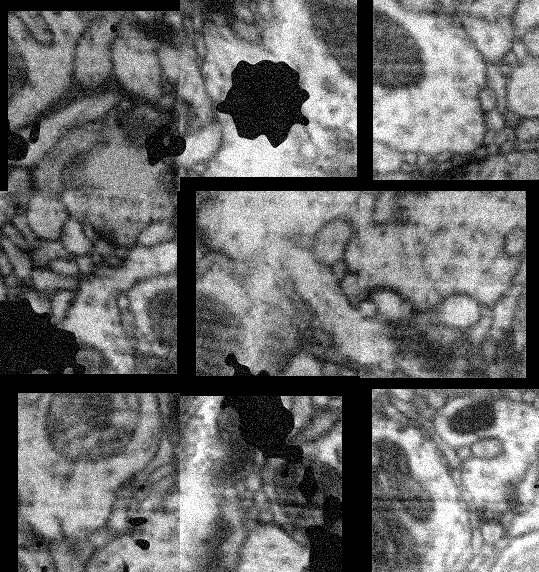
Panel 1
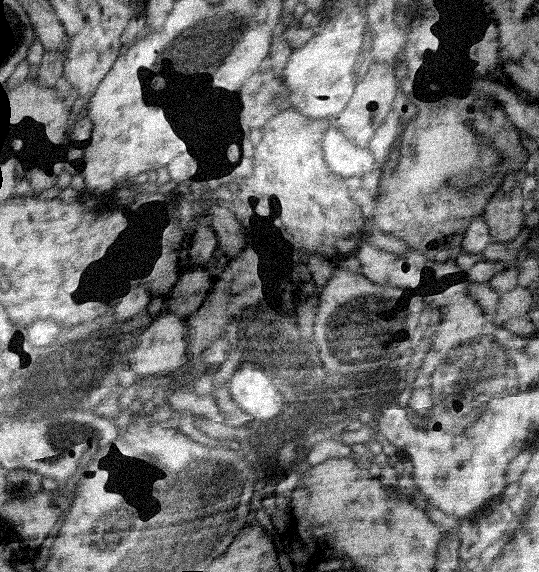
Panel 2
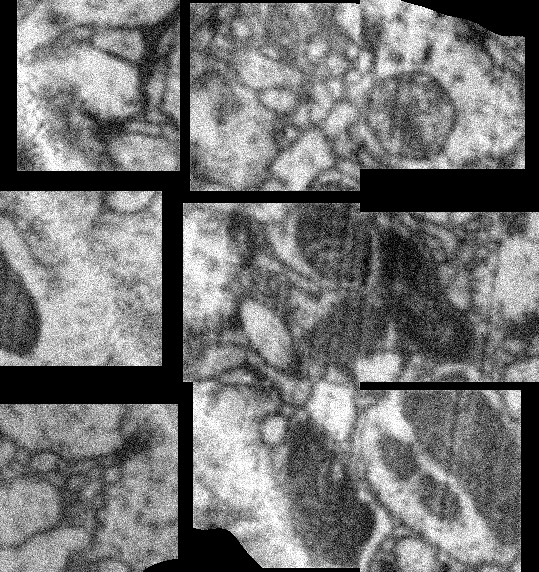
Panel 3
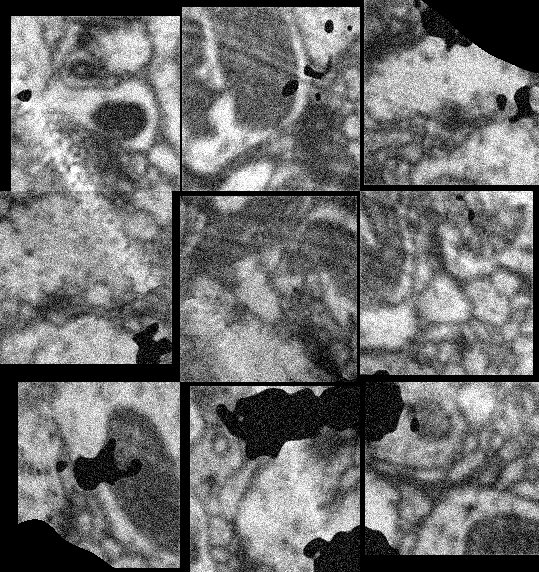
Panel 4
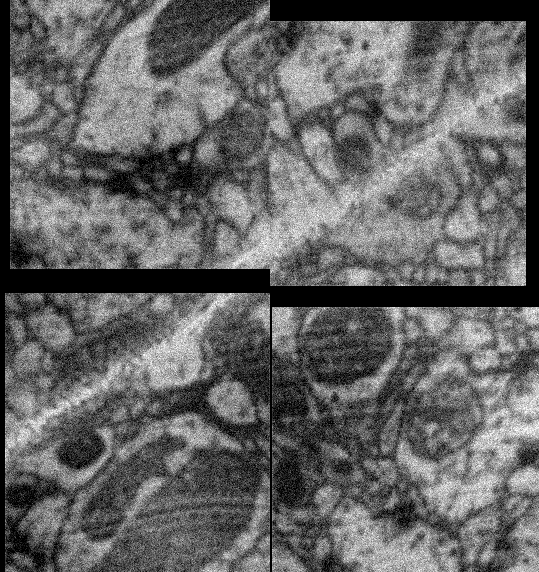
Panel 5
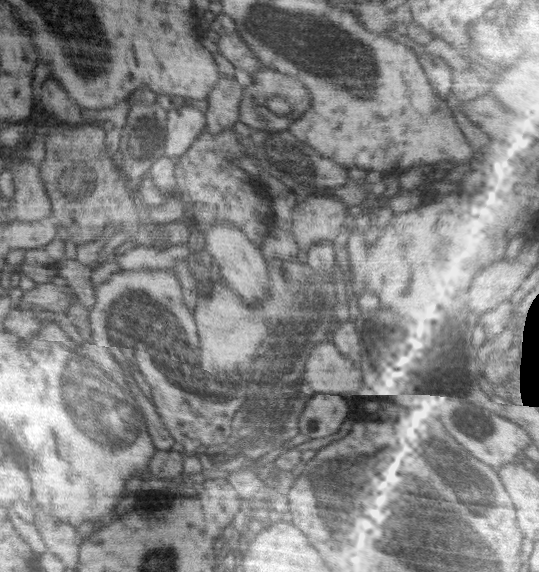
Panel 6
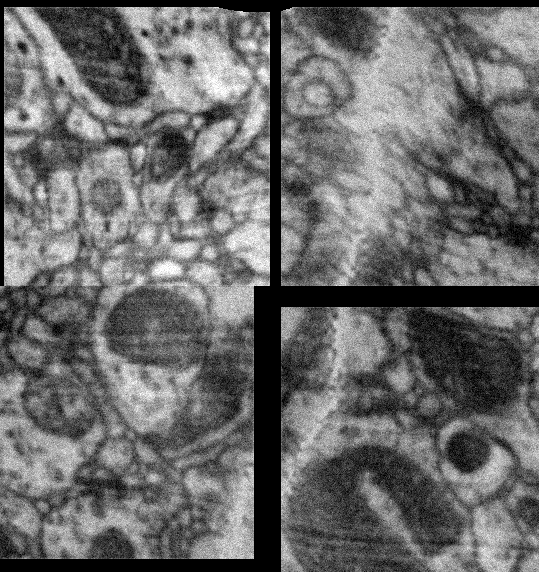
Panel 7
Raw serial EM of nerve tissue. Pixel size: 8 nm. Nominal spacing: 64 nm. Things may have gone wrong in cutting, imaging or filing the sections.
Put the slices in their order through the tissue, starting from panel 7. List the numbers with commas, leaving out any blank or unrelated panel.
7, 6, 5, 4, 3, 2, 1

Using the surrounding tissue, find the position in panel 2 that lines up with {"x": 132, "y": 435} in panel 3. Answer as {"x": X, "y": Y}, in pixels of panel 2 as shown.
{"x": 112, "y": 194}

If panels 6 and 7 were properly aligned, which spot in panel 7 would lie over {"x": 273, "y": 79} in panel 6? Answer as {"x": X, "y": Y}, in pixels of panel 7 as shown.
{"x": 310, "y": 66}

